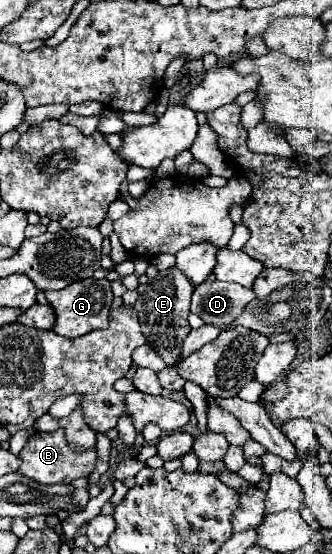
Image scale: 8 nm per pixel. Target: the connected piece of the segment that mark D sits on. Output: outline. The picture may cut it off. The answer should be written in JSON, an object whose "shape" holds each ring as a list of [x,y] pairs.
{"shape":[[[200,283],[192,293],[192,307],[190,311],[196,313],[206,325],[230,325],[242,311],[246,303],[254,301],[254,291],[246,289],[238,283]]]}

